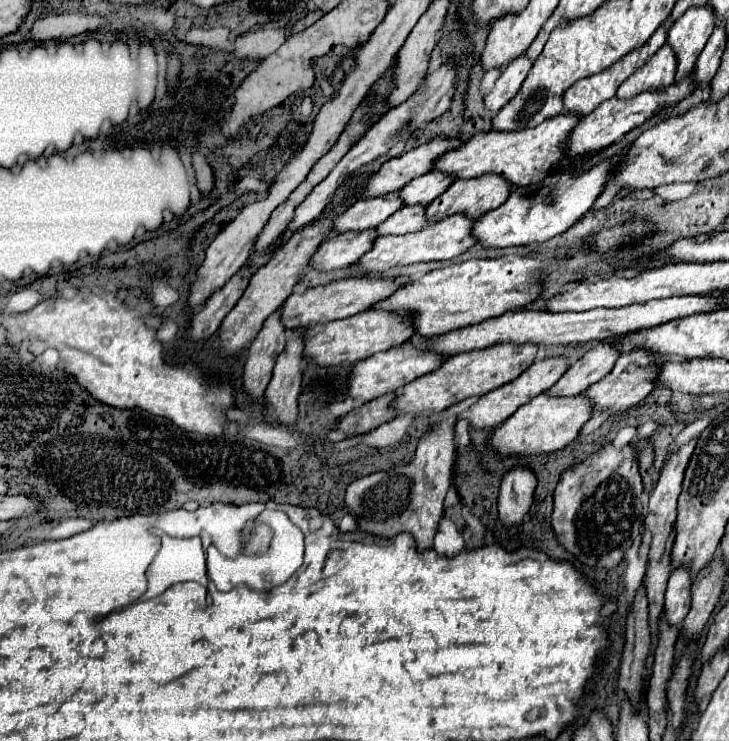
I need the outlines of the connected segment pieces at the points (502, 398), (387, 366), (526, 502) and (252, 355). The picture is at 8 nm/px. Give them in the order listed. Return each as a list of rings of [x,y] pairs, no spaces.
[[[554,356],[554,358],[538,360],[522,376],[518,376],[516,380],[512,380],[512,382],[504,384],[502,388],[496,388],[496,390],[484,394],[484,396],[480,396],[480,400],[472,408],[462,412],[458,418],[468,418],[474,428],[496,428],[498,424],[508,420],[520,406],[528,404],[534,396],[550,390],[568,368],[570,368],[570,362],[568,362],[566,356]]]
[[[406,342],[402,346],[378,352],[374,356],[354,364],[354,372],[348,378],[348,396],[352,400],[358,400],[358,402],[368,402],[368,400],[374,400],[374,398],[378,398],[382,394],[396,392],[402,386],[406,386],[408,382],[412,382],[412,380],[416,380],[416,378],[420,378],[424,374],[434,372],[446,360],[448,360],[448,356],[438,354],[434,348],[420,348],[414,342]]]
[[[512,466],[500,484],[498,514],[506,526],[520,526],[532,506],[536,476],[528,466]]]
[[[280,310],[270,314],[264,322],[262,330],[252,340],[248,350],[248,360],[244,366],[244,390],[250,400],[258,400],[264,396],[264,390],[272,378],[272,368],[278,354],[286,344],[286,328],[280,320]]]

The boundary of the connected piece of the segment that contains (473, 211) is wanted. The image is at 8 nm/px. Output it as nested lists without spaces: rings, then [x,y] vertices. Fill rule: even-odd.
[[[484,174],[480,178],[456,180],[450,190],[446,190],[440,198],[436,198],[426,208],[428,224],[448,218],[458,212],[466,212],[470,218],[478,220],[492,208],[498,208],[504,200],[508,200],[512,192],[512,184],[498,174]]]

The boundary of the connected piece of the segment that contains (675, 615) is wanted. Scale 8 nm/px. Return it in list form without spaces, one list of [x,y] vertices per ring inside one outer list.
[[[678,566],[674,568],[670,580],[668,580],[668,590],[666,590],[666,618],[670,626],[680,626],[682,620],[686,618],[688,610],[690,610],[690,586],[692,586],[692,572],[690,568]]]

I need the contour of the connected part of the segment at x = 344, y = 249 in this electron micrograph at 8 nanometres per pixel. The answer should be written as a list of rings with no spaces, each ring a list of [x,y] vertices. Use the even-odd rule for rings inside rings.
[[[376,228],[362,232],[344,232],[332,236],[312,258],[310,268],[318,270],[338,270],[358,262],[368,250],[372,250],[376,240]]]

